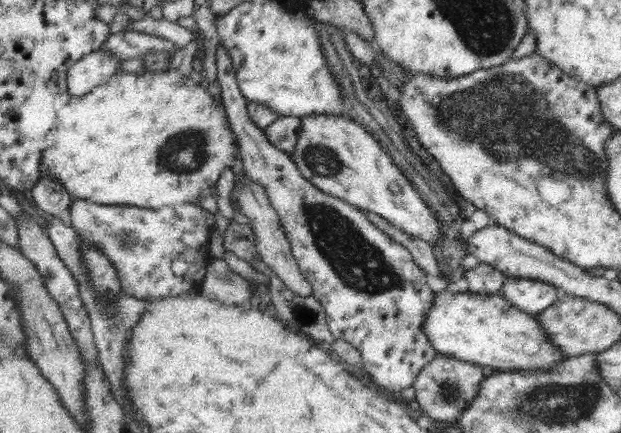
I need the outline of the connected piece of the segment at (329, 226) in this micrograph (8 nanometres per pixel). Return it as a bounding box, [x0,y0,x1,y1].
[216,44,438,394]

